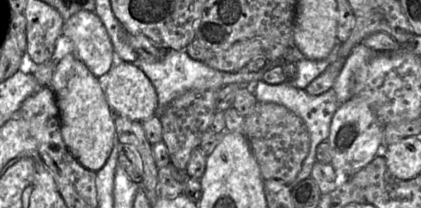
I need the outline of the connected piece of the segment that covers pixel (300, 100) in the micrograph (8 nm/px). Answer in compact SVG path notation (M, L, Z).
M260 80L256 83L255 86L255 96L258 102L276 103L286 107L297 116L299 116L304 121L308 129L311 141L310 150L295 180L291 184L288 184L292 189L296 183L311 176L312 168L317 161L317 146L321 142L328 140L333 116L340 105L335 90L333 88L330 88L328 91L321 95L312 96L307 94L305 90L294 87L288 80L276 85L266 84L264 81Z

